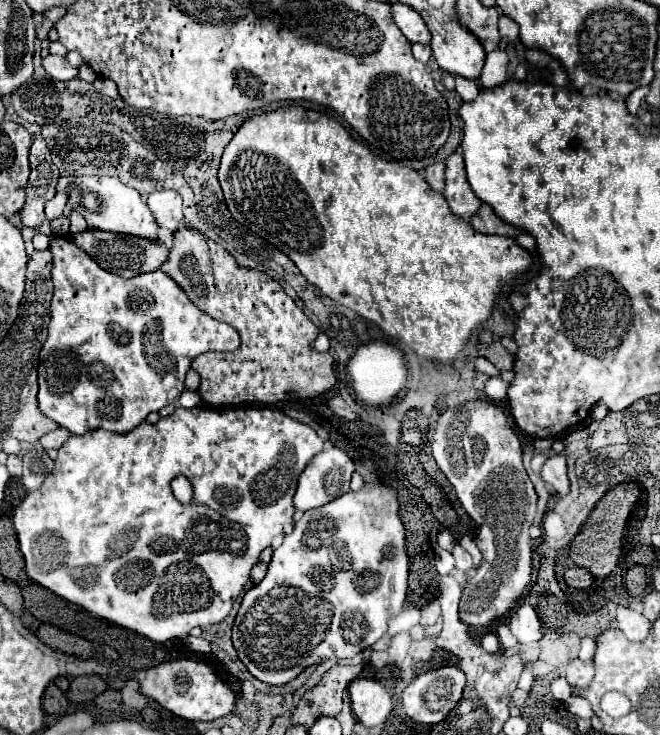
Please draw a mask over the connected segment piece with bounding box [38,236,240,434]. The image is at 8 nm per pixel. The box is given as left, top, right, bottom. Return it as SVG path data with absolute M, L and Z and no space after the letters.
M54 236L50 238L50 252L52 252L52 284L54 284L54 296L50 302L50 324L48 324L48 340L42 346L40 352L40 366L38 366L38 384L40 384L40 392L38 392L38 404L40 410L52 418L58 426L68 428L72 434L86 434L88 430L96 430L96 428L104 428L116 434L126 434L132 428L136 428L150 412L158 412L162 406L168 404L176 404L182 390L184 390L184 376L190 368L190 362L204 352L216 350L216 352L232 352L236 348L240 348L240 334L236 334L236 330L224 322L212 320L208 314L204 314L202 310L198 310L188 296L184 294L184 290L180 290L180 286L168 278L162 270L150 272L150 274L140 274L134 278L122 278L116 276L108 270L102 270L88 254L84 254L82 248L78 248L72 240Z

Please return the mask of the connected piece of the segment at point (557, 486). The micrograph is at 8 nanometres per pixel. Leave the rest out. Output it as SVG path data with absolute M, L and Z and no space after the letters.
M554 454L546 460L546 464L542 466L542 478L560 494L568 494L570 492L570 480L568 480L568 472L566 472L566 458L564 454Z

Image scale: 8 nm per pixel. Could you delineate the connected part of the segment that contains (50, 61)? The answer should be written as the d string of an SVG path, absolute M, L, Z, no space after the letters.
M46 56L44 60L42 60L42 66L44 66L44 70L52 76L52 78L56 78L56 80L72 80L72 78L76 78L78 76L78 70L76 68L72 68L70 64L68 64L68 60L66 58L62 58L62 56Z

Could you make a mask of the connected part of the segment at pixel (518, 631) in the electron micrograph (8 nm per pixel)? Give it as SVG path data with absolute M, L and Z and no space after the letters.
M528 602L520 604L512 612L510 630L518 638L518 642L534 642L534 640L540 640L542 638L538 614L536 614L536 610Z

